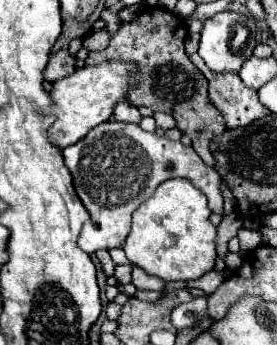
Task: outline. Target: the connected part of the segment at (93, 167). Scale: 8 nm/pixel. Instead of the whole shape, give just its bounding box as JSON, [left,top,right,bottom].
[62,123,224,255]

